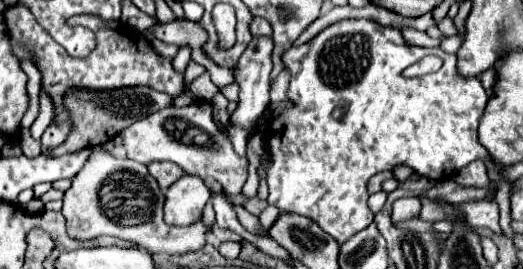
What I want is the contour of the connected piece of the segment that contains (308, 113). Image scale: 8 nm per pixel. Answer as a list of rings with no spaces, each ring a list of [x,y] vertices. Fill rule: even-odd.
[[[366,18],[340,20],[306,44],[292,46],[284,52],[284,64],[292,76],[288,98],[294,106],[286,110],[286,114],[276,116],[268,128],[266,148],[274,162],[268,170],[268,204],[282,212],[296,212],[312,218],[338,244],[344,244],[350,236],[372,224],[374,214],[366,204],[366,182],[374,174],[392,170],[396,164],[408,164],[420,176],[442,180],[470,162],[488,156],[478,142],[478,122],[488,102],[488,94],[480,80],[460,78],[456,74],[456,56],[440,48],[406,44],[396,28]],[[426,54],[440,56],[444,60],[442,68],[434,74],[404,78],[402,70]]]

